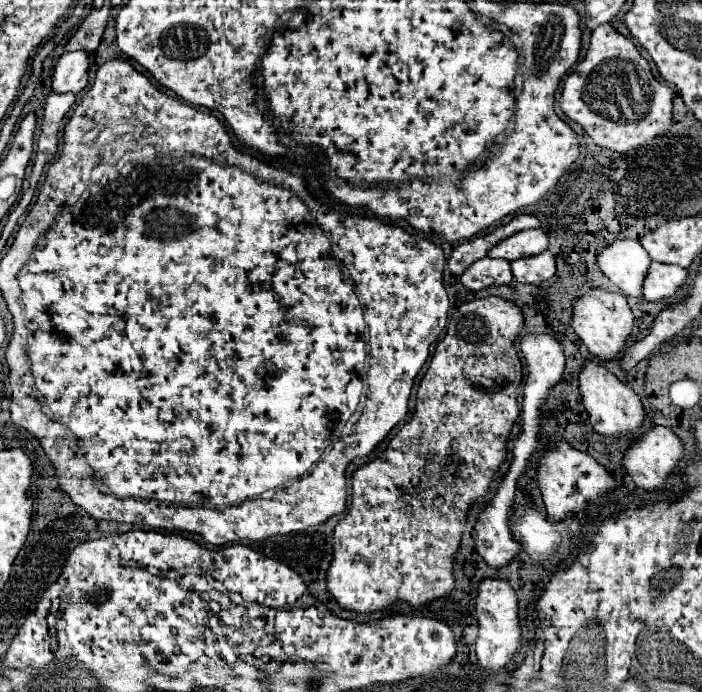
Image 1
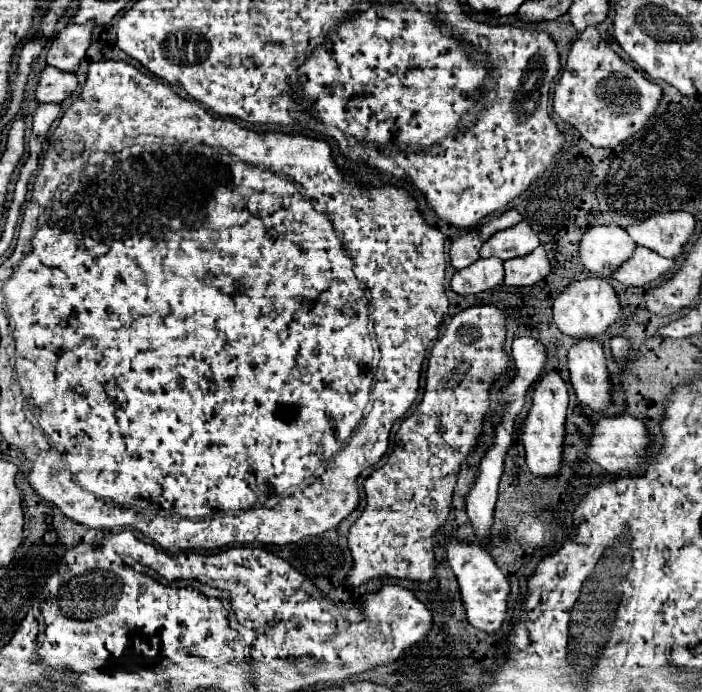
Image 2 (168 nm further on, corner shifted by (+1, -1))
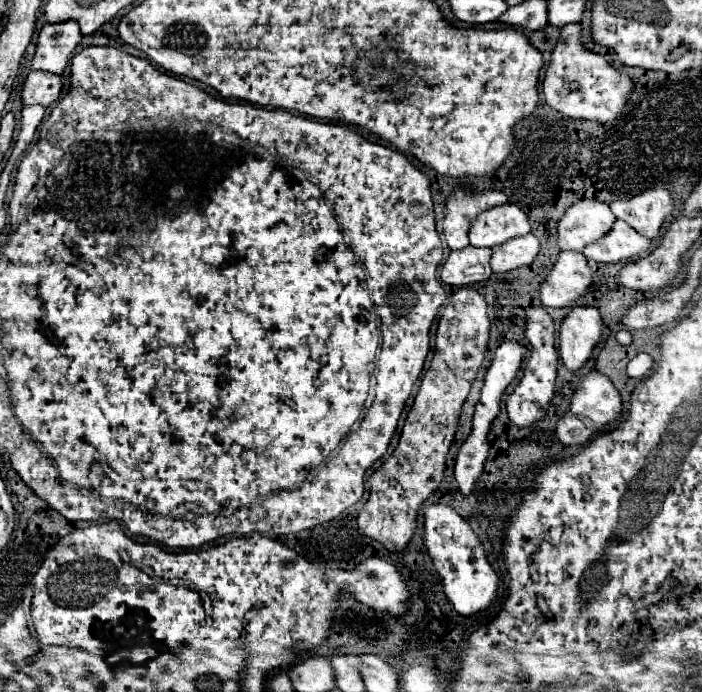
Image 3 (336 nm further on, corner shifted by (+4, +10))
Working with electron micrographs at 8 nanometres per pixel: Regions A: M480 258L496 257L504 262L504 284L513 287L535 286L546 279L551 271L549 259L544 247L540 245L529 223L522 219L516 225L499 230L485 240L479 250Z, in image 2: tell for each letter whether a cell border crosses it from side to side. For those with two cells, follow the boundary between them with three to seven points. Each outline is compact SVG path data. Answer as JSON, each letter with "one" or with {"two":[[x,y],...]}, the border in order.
{"A":{"two":[[539,243],[526,254],[508,258],[504,262]]}}

